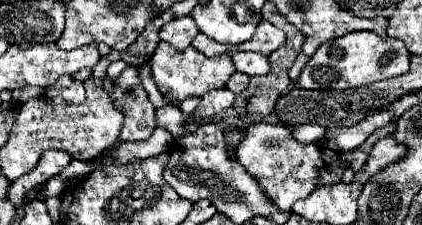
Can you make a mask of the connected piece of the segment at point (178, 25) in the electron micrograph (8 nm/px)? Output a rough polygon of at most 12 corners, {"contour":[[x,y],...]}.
{"contour":[[191,16],[167,22],[159,40],[185,50],[197,34]]}

